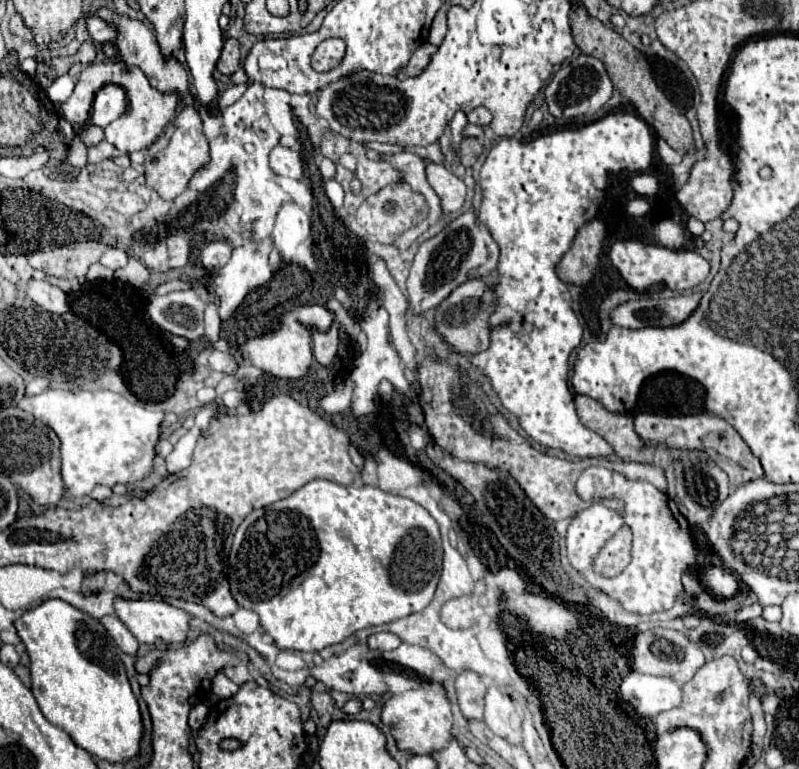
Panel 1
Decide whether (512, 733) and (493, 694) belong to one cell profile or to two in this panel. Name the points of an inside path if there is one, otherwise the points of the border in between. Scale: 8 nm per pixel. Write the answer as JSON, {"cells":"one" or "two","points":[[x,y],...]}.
{"cells":"one","points":[[505,714]]}

